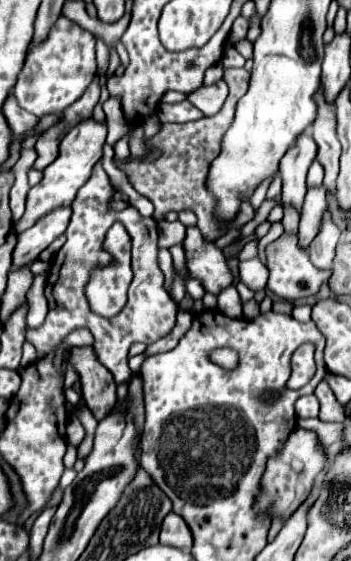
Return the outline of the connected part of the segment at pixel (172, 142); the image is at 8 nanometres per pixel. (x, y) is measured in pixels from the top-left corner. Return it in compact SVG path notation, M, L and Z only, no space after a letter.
M226 69L222 79L226 81L230 93L224 107L214 117L202 117L198 121L190 121L184 125L164 123L160 131L150 139L150 143L162 151L160 159L152 163L144 163L144 161L134 163L132 159L118 163L118 167L126 171L132 187L154 203L152 217L156 221L162 221L170 211L180 213L190 209L198 217L198 229L208 239L210 235L218 235L218 227L214 223L214 195L206 191L206 175L210 171L210 163L218 157L218 147L222 145L222 137L226 129L234 121L238 99L248 91L250 73L246 69Z

